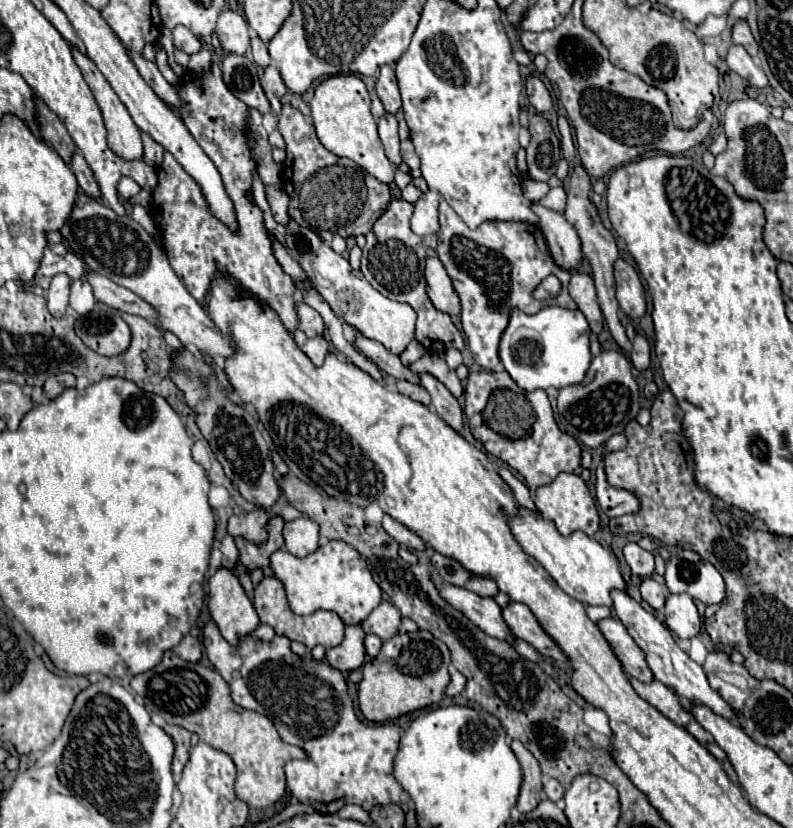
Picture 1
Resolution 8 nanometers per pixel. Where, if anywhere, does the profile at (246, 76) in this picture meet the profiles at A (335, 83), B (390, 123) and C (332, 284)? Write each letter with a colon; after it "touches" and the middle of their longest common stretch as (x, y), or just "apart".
A: apart
B: apart
C: apart

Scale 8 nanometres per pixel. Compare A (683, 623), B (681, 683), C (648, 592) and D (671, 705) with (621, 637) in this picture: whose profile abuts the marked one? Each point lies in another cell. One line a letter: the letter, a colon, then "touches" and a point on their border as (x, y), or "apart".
A: apart
B: touches (635, 643)
C: apart
D: touches (640, 680)

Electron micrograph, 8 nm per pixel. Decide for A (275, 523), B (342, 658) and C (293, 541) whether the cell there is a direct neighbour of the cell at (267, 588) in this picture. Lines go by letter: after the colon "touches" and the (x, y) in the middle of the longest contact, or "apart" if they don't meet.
A: apart
B: touches (341, 641)
C: apart

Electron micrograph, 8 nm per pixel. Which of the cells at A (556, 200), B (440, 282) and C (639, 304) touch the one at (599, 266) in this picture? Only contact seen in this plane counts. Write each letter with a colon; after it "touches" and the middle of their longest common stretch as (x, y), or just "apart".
A: touches (566, 199)
B: apart
C: touches (614, 283)

